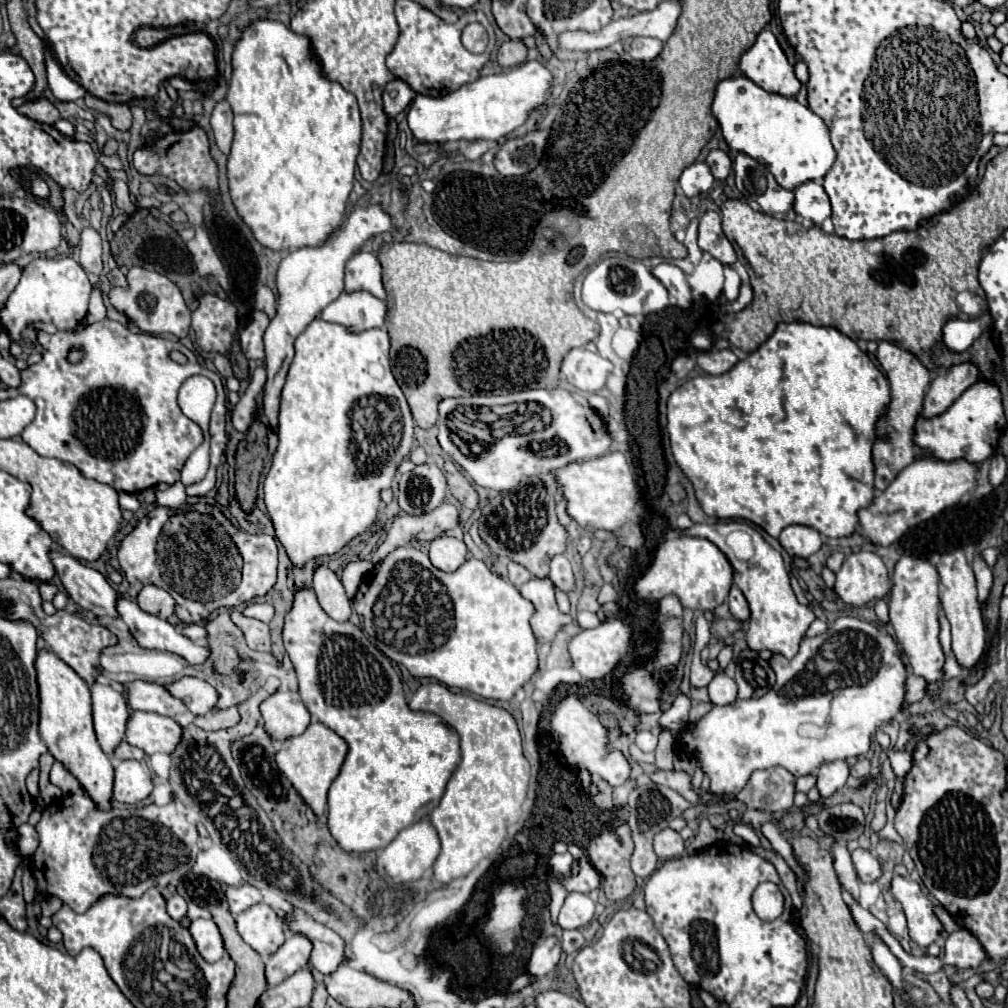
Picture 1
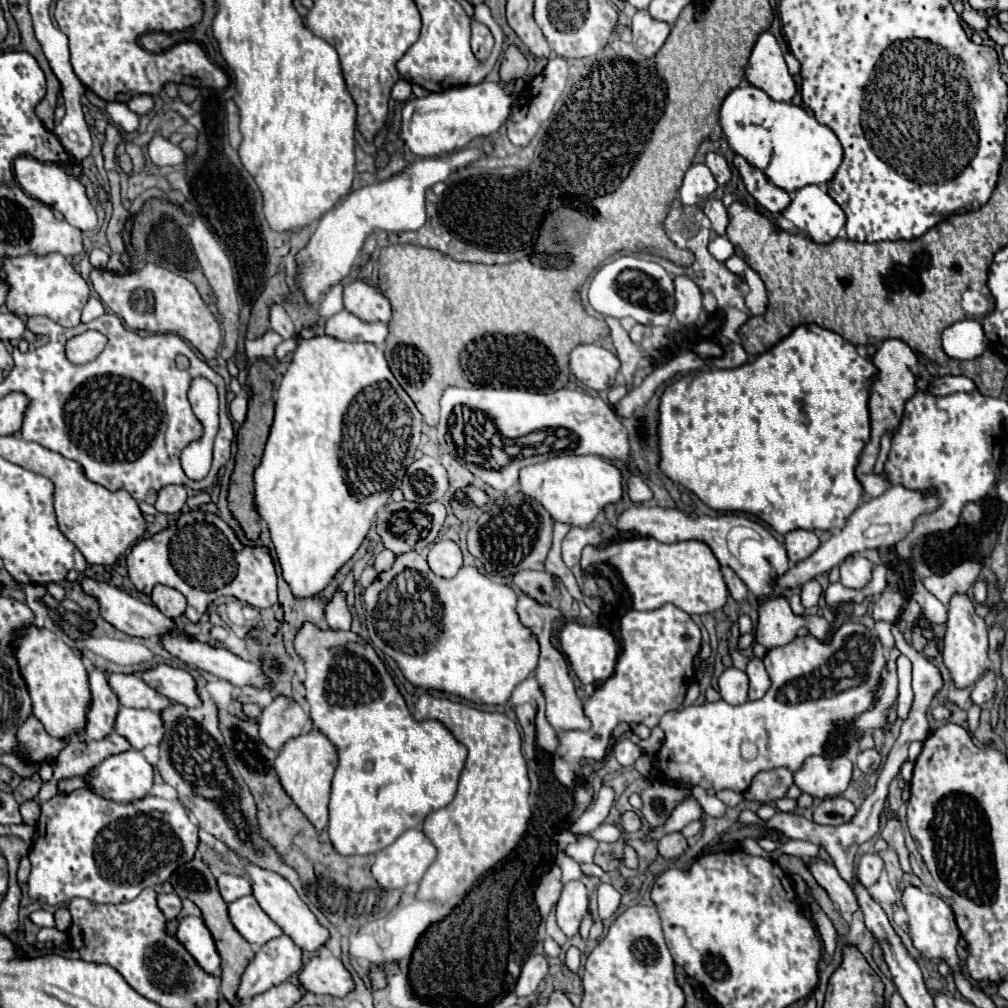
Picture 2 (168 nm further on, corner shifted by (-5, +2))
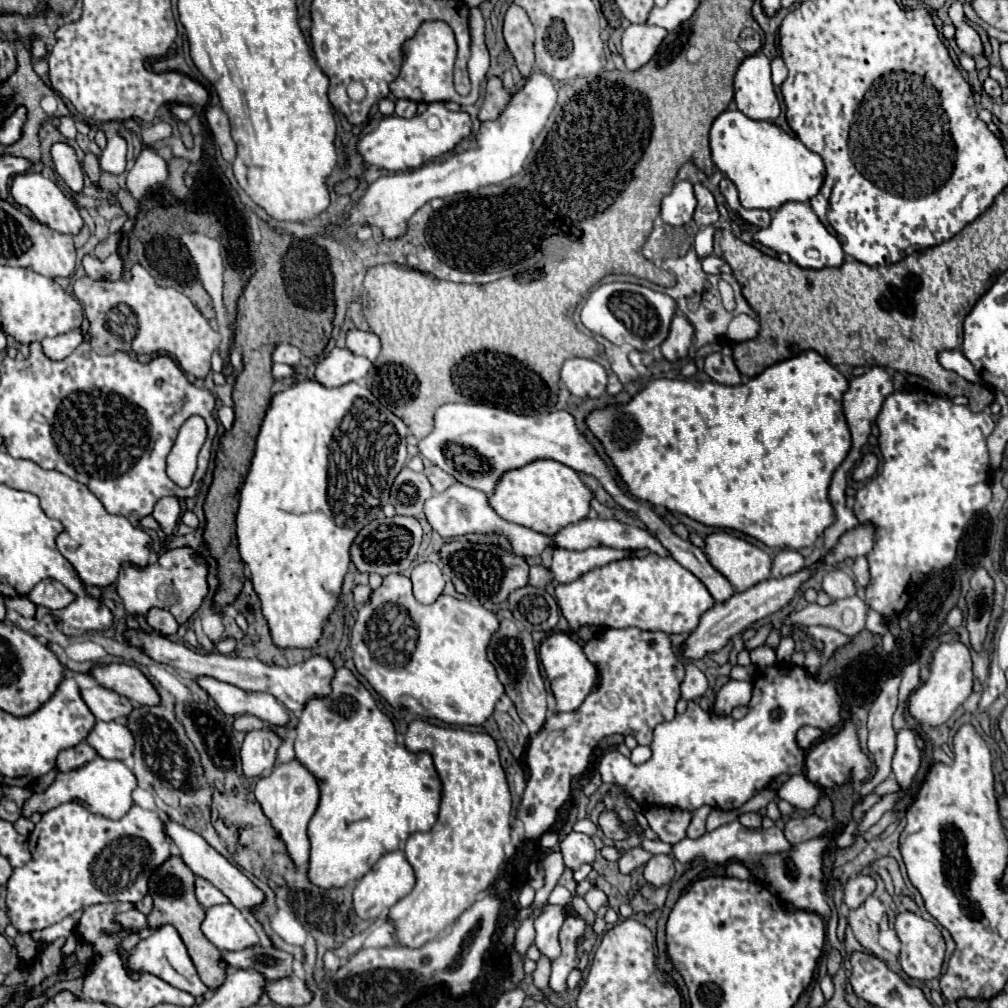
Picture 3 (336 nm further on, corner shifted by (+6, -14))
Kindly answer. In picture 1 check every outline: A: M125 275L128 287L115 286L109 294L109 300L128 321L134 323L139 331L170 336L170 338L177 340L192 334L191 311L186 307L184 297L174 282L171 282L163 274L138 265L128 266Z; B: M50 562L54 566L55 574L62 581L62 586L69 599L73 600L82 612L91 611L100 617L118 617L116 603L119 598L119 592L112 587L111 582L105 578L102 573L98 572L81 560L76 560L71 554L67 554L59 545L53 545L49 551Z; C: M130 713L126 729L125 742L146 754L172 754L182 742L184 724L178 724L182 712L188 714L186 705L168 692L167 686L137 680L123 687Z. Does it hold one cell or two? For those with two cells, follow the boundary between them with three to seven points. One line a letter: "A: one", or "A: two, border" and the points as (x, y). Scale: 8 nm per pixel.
A: one
B: one
C: two, border (130, 711), (139, 709), (177, 718)

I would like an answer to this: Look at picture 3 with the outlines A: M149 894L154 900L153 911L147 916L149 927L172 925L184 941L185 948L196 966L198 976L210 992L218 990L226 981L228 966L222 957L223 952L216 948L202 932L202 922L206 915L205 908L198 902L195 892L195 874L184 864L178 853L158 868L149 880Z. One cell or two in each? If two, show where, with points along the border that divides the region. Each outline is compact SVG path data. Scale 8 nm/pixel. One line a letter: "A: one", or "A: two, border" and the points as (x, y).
A: one

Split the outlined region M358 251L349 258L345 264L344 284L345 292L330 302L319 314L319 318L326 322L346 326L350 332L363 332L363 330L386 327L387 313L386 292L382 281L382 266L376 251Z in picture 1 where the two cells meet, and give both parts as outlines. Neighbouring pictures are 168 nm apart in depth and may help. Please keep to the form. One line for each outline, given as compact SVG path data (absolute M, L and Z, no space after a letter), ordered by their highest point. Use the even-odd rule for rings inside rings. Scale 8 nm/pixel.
M358 251L345 264L344 284L345 292L367 290L375 298L385 300L386 292L382 281L382 266L376 251Z
M367 290L342 292L319 314L326 322L346 326L350 332L386 327L386 300L375 298Z

